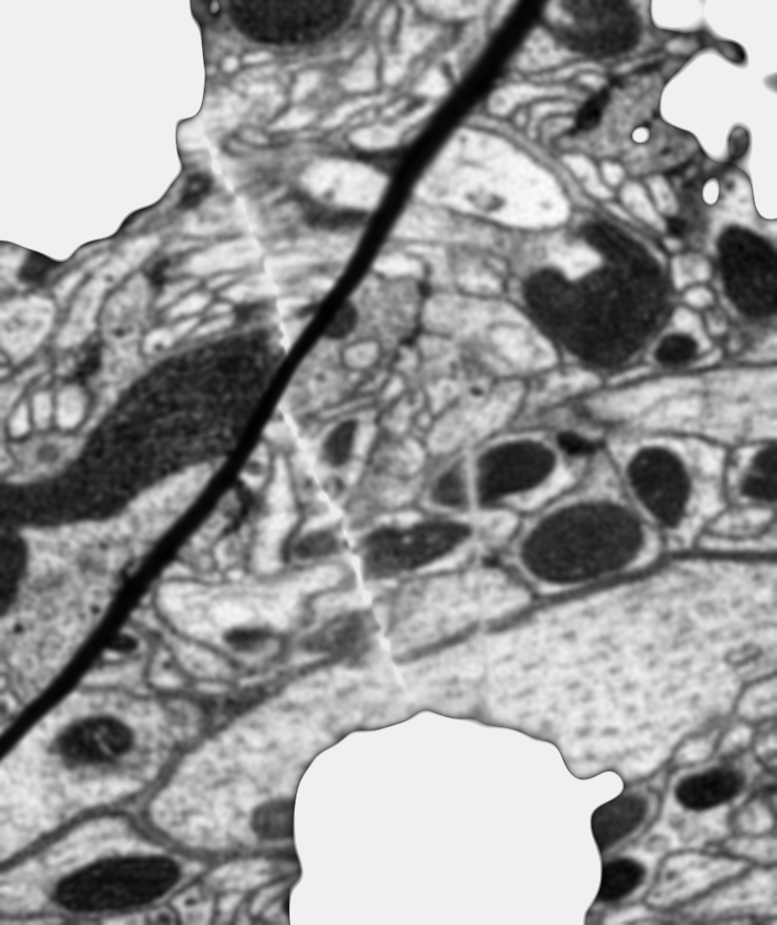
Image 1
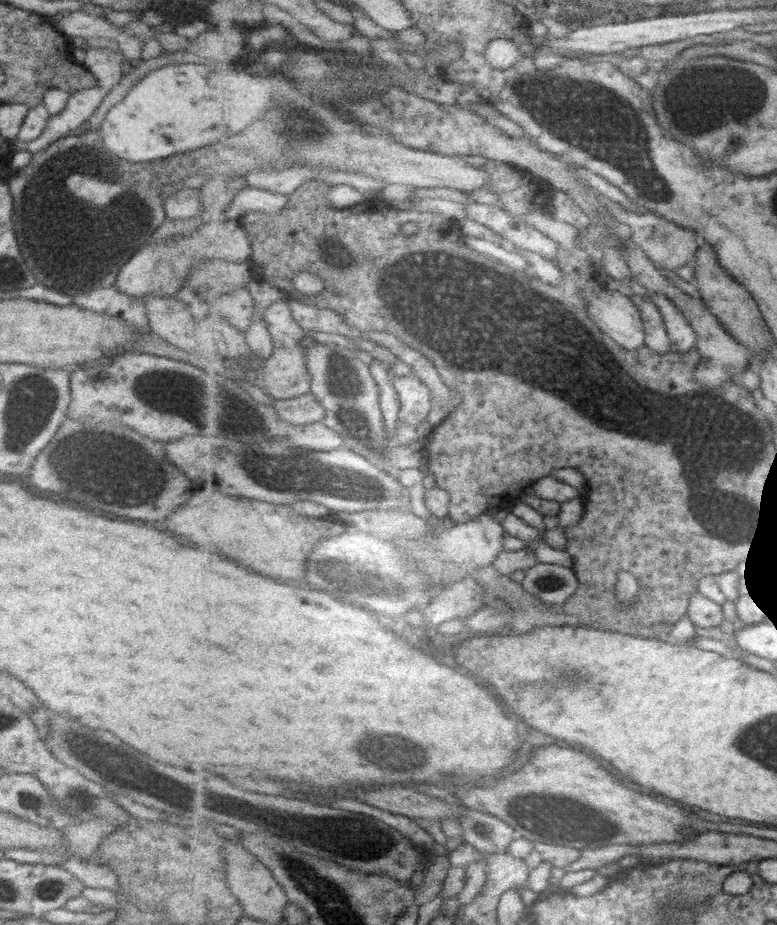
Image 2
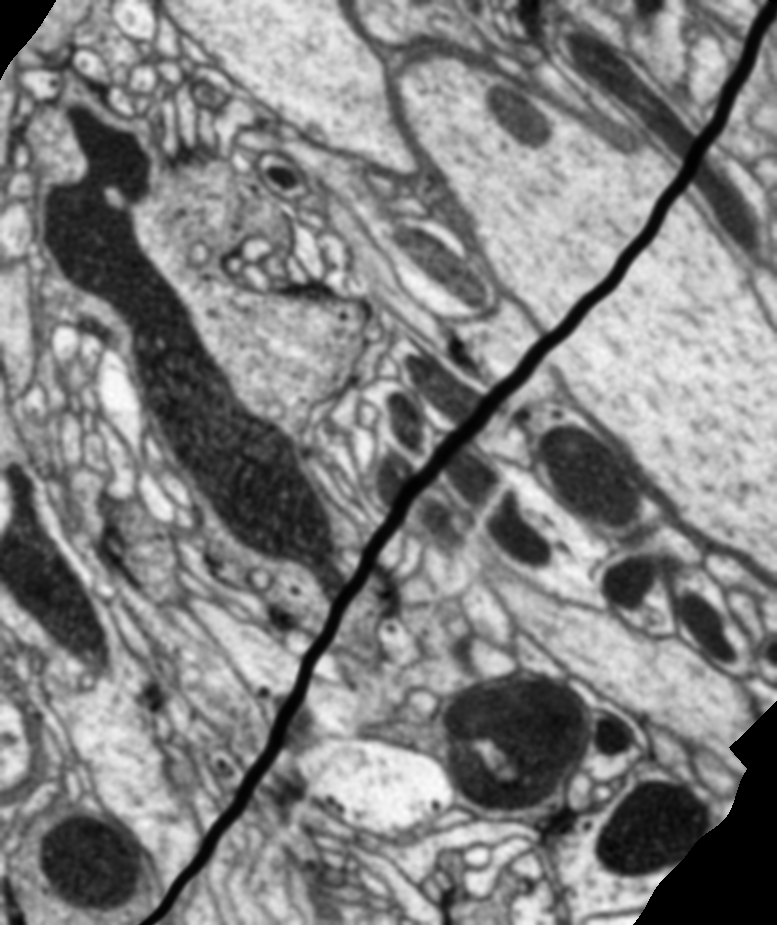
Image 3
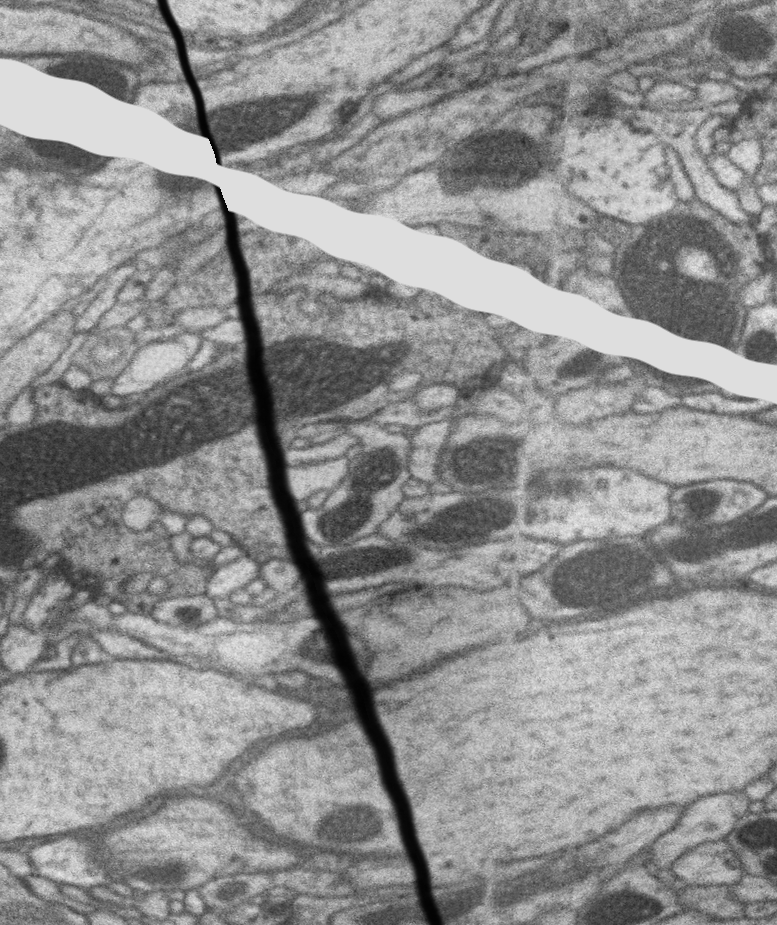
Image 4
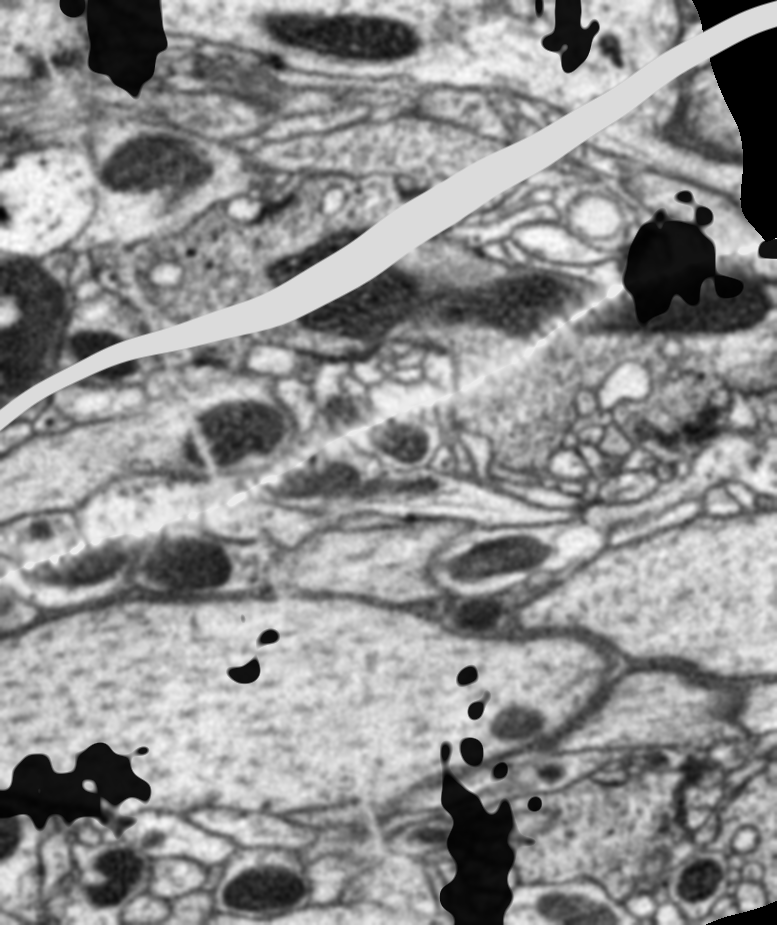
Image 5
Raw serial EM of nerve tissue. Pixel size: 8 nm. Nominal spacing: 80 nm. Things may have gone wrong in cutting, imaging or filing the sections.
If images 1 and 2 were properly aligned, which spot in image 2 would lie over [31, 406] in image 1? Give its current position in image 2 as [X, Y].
[662, 320]

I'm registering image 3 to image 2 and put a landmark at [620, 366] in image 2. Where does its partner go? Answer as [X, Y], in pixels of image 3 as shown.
[138, 350]

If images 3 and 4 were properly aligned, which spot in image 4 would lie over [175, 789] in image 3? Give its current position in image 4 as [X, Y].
[418, 41]

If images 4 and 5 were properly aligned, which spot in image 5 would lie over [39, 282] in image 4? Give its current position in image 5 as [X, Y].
[631, 123]

